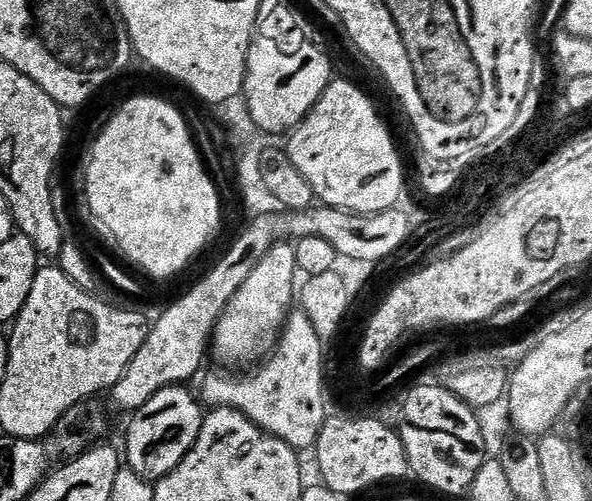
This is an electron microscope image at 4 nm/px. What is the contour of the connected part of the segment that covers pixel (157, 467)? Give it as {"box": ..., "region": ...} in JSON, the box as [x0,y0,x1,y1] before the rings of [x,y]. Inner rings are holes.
{"box":[125,385,205,483],"region":[[[182,385],[165,387],[157,391],[157,395],[153,395],[153,399],[145,403],[145,407],[136,409],[130,418],[132,421],[127,429],[125,461],[133,472],[146,481],[154,483],[169,475],[169,471],[173,471],[173,467],[177,467],[177,463],[181,463],[181,459],[189,455],[193,443],[197,443],[205,409],[200,398],[196,394],[194,397],[189,390],[190,388]]]}

